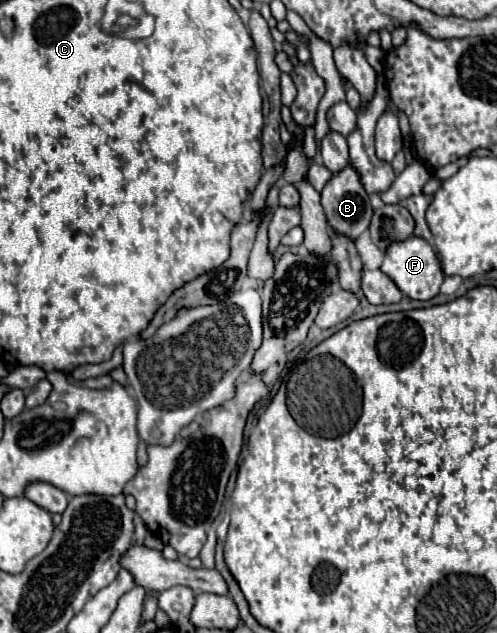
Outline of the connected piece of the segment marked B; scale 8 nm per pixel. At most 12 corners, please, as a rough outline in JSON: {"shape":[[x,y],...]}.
{"shape":[[351,164],[321,192],[329,226],[353,240],[373,208]]}

